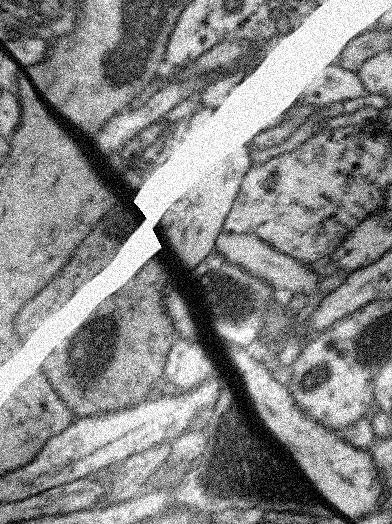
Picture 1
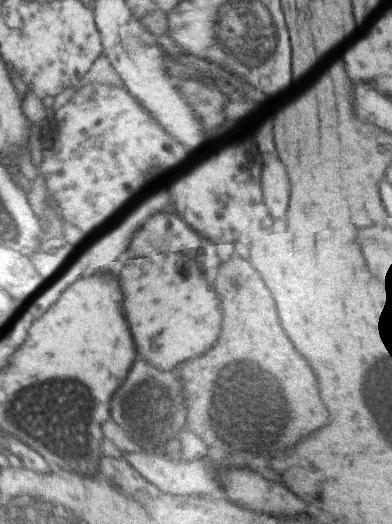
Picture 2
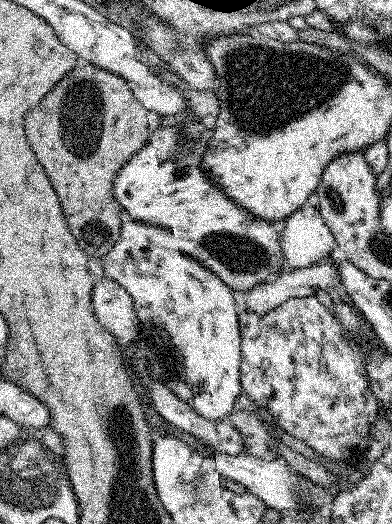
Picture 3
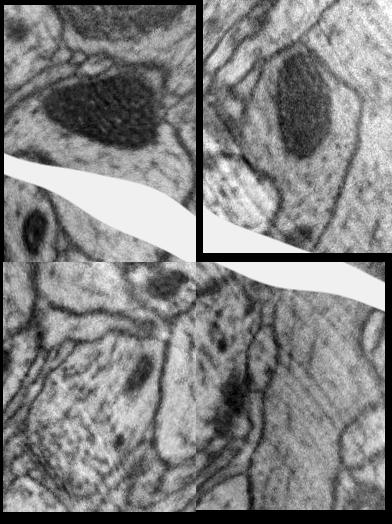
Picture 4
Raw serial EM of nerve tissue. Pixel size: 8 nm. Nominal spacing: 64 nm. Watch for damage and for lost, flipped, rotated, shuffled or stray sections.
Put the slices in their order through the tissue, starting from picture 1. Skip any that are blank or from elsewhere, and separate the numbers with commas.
1, 3, 4, 2

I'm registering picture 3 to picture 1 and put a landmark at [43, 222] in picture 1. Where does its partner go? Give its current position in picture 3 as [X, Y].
[31, 232]

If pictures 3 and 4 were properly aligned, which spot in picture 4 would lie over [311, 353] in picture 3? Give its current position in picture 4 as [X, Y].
[85, 398]

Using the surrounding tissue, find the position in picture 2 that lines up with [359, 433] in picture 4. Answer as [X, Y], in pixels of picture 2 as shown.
[366, 116]

